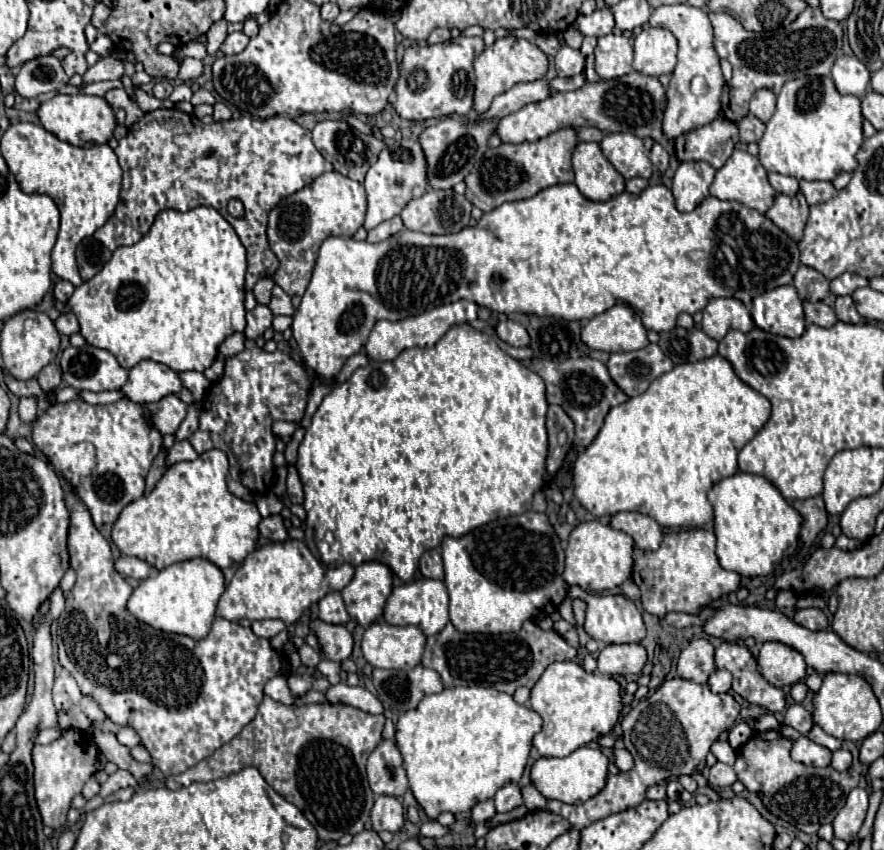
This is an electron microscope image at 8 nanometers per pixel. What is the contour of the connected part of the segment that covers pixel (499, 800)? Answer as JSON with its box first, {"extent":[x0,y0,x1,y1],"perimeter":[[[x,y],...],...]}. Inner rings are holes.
{"extent":[493,783,523,813],"perimeter":[[[509,783],[509,785],[501,787],[501,789],[495,793],[493,801],[495,801],[495,809],[497,809],[497,811],[501,811],[501,813],[511,811],[511,809],[523,805],[521,789],[519,789],[515,783]]]}

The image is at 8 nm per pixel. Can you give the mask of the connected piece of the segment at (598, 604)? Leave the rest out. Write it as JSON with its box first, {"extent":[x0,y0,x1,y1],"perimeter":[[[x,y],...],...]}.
{"extent":[569,587,645,643],"perimeter":[[[579,587],[569,589],[569,597],[579,597],[587,601],[587,615],[583,629],[587,635],[591,635],[595,641],[601,643],[639,643],[645,637],[645,625],[639,609],[631,599],[625,595],[591,595]]]}

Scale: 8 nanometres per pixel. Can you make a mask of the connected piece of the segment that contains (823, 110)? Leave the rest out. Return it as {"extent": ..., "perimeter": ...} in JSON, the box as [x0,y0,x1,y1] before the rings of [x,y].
{"extent":[759,77,863,181],"perimeter":[[[801,77],[787,81],[777,95],[777,109],[759,141],[759,161],[769,173],[775,171],[805,181],[833,181],[843,171],[855,171],[855,155],[863,143],[861,125],[861,101],[855,95],[841,95],[831,77]]]}

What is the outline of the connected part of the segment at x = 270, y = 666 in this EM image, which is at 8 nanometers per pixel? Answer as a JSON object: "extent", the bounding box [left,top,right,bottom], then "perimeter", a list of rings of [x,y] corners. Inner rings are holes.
{"extent":[57,487,287,777],"perimeter":[[[65,487],[65,503],[69,507],[69,555],[71,567],[77,573],[75,587],[67,595],[67,605],[57,619],[57,645],[59,663],[75,677],[81,691],[91,695],[105,715],[117,725],[133,727],[141,743],[153,757],[153,765],[161,769],[165,777],[183,773],[197,765],[201,759],[213,755],[215,749],[229,743],[257,713],[263,699],[263,687],[269,679],[283,675],[287,663],[283,655],[275,651],[269,639],[253,635],[251,629],[239,623],[217,617],[205,639],[191,639],[177,633],[165,633],[153,629],[147,623],[137,621],[127,611],[127,599],[131,597],[131,585],[115,571],[109,541],[93,525],[89,509],[77,495],[77,491]]]}

